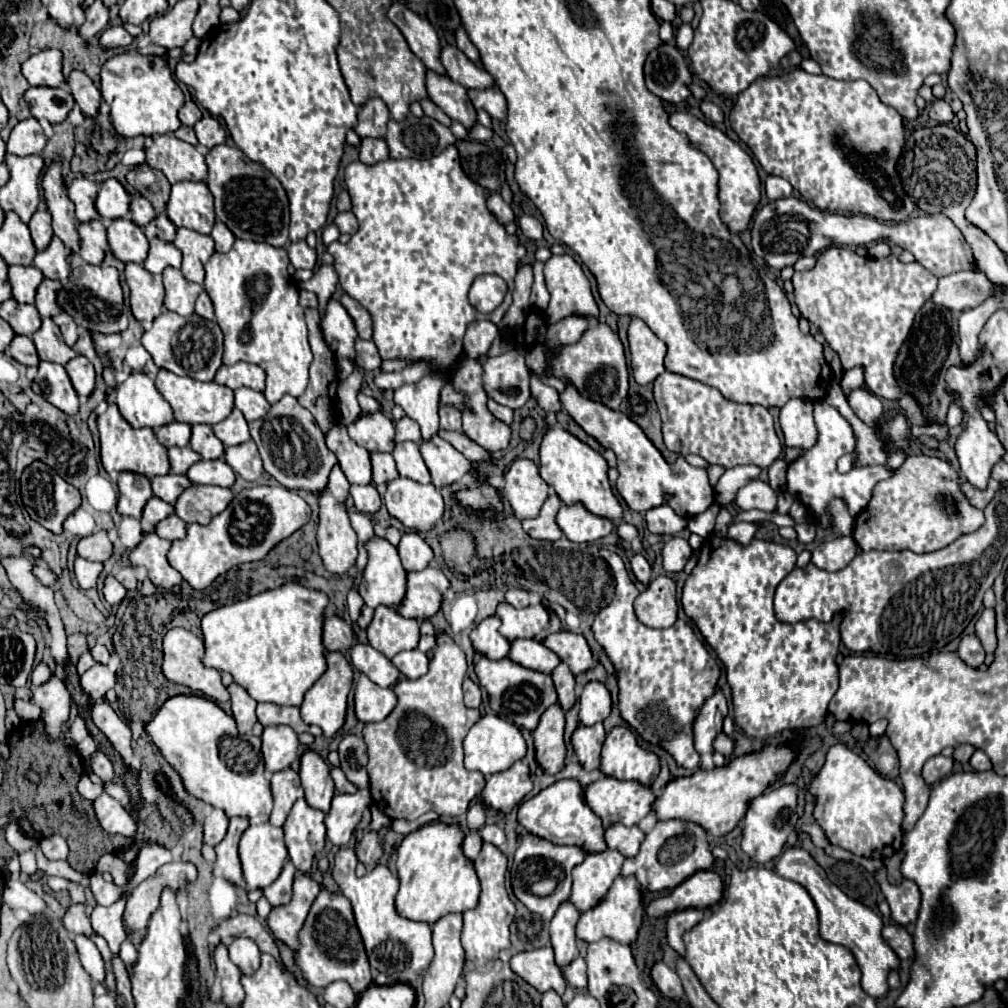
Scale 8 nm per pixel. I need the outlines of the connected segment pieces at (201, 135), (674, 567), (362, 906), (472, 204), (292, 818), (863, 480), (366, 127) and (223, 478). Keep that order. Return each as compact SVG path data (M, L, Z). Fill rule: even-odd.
M213 116L201 118L195 124L195 134L197 134L199 144L203 144L207 148L213 148L217 144L223 144L225 142L225 136L227 136L223 124L217 118L213 118Z
M677 536L671 538L665 544L663 554L661 554L663 556L663 568L665 568L665 572L669 572L669 574L681 572L685 568L687 560L691 558L691 554L693 554L693 550L691 550L691 546L689 546L687 540L677 538Z
M341 848L335 856L333 878L353 906L355 922L361 932L371 968L385 972L385 974L401 976L401 978L395 978L397 982L413 982L423 972L429 970L429 966L433 962L431 926L427 922L407 920L397 912L395 894L399 888L399 878L393 876L387 866L377 864L363 878L357 878L355 866L351 866L351 848Z
M447 146L441 154L417 160L417 158L389 158L377 164L351 162L345 168L347 192L353 200L353 214L359 220L359 230L347 244L329 244L327 252L335 258L335 272L341 288L355 298L373 318L373 342L383 360L407 358L413 362L429 360L441 374L447 376L447 384L441 390L441 404L451 404L465 410L461 394L451 386L449 374L457 366L455 362L463 354L463 334L467 324L473 320L489 320L499 324L511 306L513 280L519 260L525 256L525 248L519 244L515 234L507 234L505 226L487 210L485 188L475 184L461 168L459 152L455 146ZM497 274L501 276L509 292L503 304L489 314L479 314L471 308L467 292L475 276Z
M301 798L293 804L287 820L285 820L285 844L287 844L287 850L289 850L289 858L291 862L295 864L295 868L299 872L309 872L311 866L313 866L313 858L317 852L323 850L325 846L325 814L321 810L315 810L315 808L309 808L307 802Z
M815 402L815 424L819 430L819 442L809 452L803 452L795 462L789 464L785 492L791 496L797 496L797 500L801 500L811 510L815 524L819 528L831 528L833 524L833 518L829 514L831 500L841 498L847 504L847 512L851 516L857 516L861 510L865 510L873 486L879 480L889 478L891 472L885 470L883 466L863 466L863 468L853 468L847 474L839 474L835 464L845 452L853 452L853 446L855 446L853 430L849 422L827 402Z
M369 98L361 108L359 108L359 118L355 132L361 138L367 136L385 136L385 124L389 120L389 110L385 108L385 102L381 98Z
M223 458L217 460L201 460L189 468L187 478L193 484L211 484L211 486L233 486L235 484L235 472L229 468L229 464Z

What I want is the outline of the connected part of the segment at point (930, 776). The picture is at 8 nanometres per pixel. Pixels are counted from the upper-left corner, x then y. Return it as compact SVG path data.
M937 754L937 756L933 756L933 758L929 758L925 762L921 776L923 776L923 780L925 780L927 786L933 786L941 778L949 776L951 770L953 770L953 758L945 758L945 756Z

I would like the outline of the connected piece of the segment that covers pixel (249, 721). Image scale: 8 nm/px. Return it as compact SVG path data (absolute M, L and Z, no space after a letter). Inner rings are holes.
M231 684L227 686L229 694L231 694L231 706L233 706L233 718L237 720L237 728L241 734L251 734L253 724L257 722L255 716L255 700L245 692L245 688L241 688L239 684Z

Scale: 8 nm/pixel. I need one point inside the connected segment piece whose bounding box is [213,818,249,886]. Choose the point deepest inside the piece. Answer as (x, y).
(227, 865)

